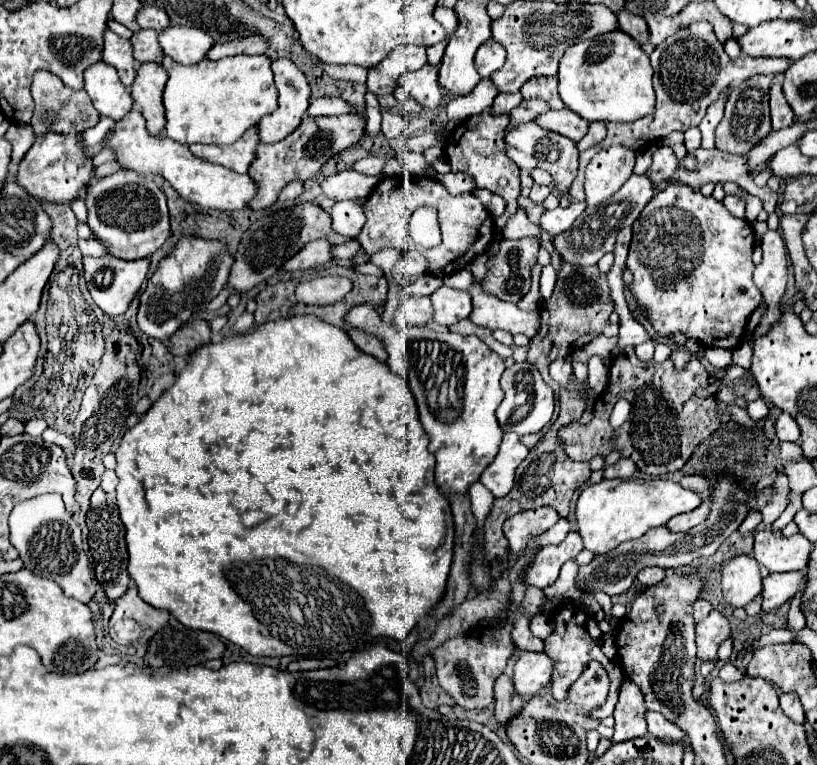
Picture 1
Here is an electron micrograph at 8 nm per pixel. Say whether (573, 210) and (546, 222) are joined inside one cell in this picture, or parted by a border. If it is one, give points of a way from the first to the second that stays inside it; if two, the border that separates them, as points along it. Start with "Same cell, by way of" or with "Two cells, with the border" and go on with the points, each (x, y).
Same cell, by way of (551, 216)

